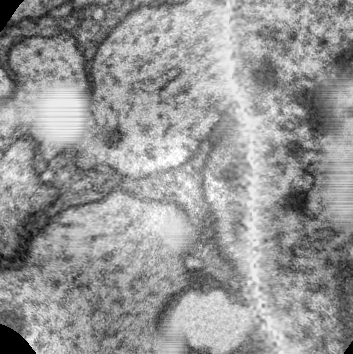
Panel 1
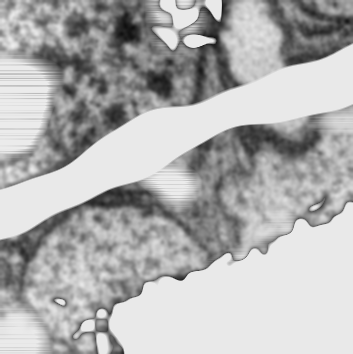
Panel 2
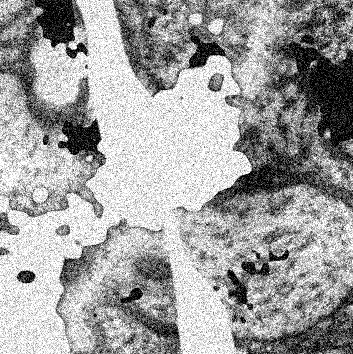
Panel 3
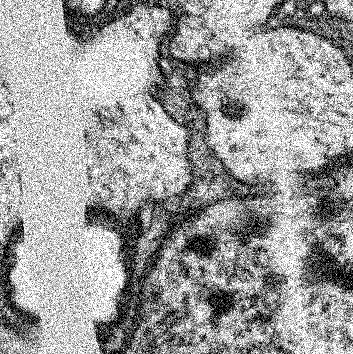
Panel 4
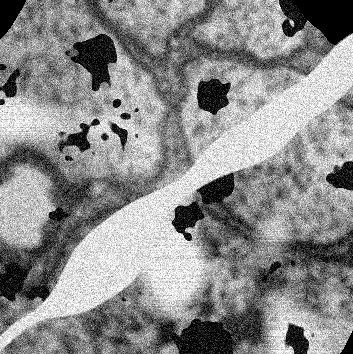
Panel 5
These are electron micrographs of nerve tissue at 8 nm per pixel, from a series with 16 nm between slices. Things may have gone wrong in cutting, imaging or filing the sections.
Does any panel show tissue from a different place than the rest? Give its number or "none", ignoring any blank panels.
none

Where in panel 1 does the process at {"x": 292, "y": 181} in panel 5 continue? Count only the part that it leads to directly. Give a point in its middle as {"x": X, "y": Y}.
{"x": 156, "y": 89}

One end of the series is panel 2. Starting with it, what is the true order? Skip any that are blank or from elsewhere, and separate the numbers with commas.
2, 3, 4, 1, 5

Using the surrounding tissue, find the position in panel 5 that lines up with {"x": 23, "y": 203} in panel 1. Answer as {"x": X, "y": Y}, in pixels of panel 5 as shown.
{"x": 148, "y": 32}

